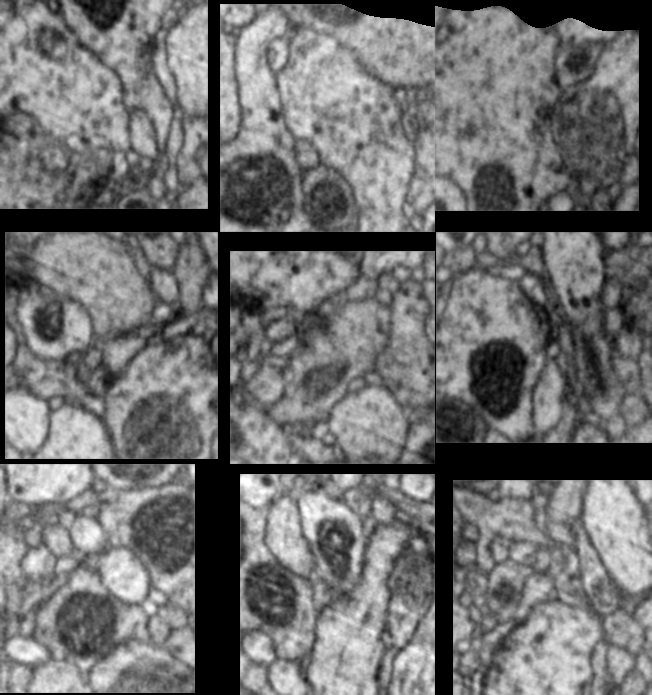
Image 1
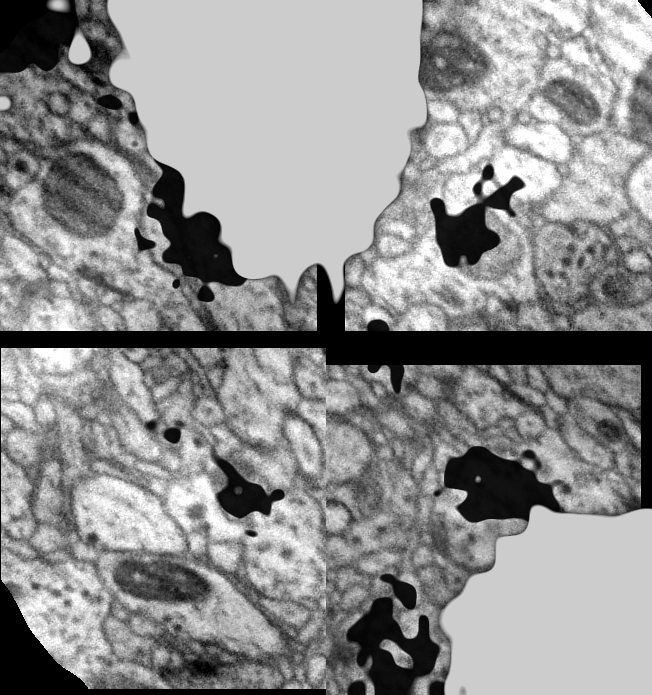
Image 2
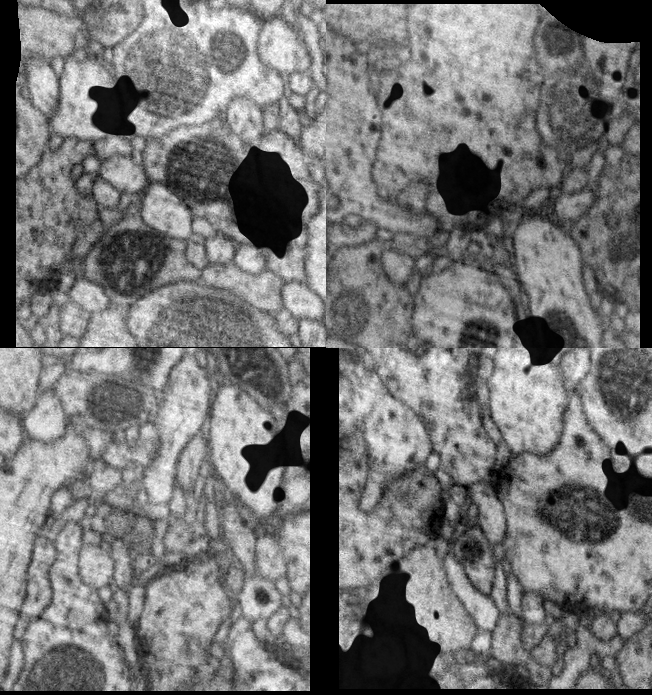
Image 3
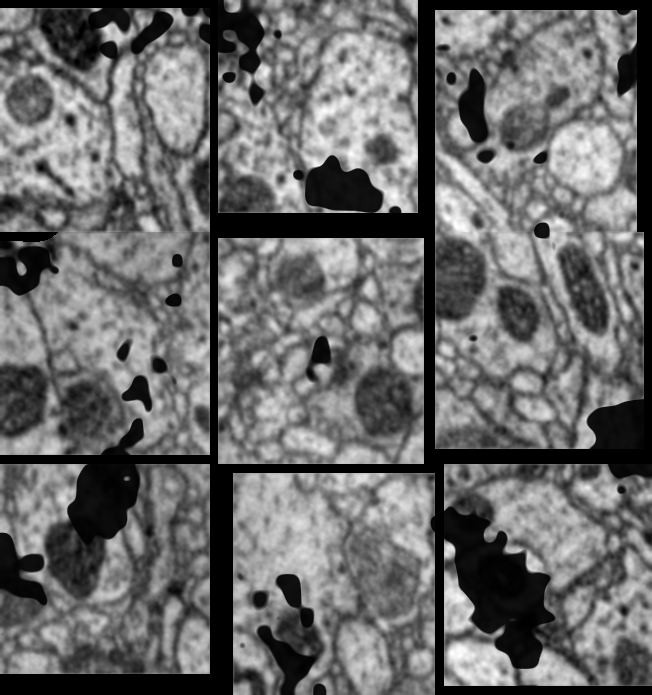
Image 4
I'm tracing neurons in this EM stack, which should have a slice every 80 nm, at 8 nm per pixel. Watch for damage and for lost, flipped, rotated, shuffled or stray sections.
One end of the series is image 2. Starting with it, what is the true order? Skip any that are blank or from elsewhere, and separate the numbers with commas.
2, 3, 1, 4

